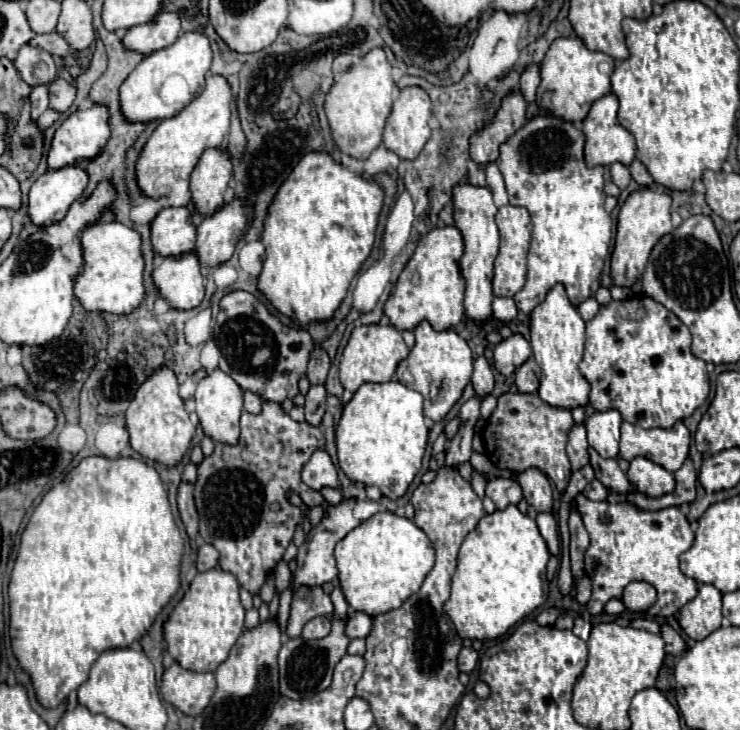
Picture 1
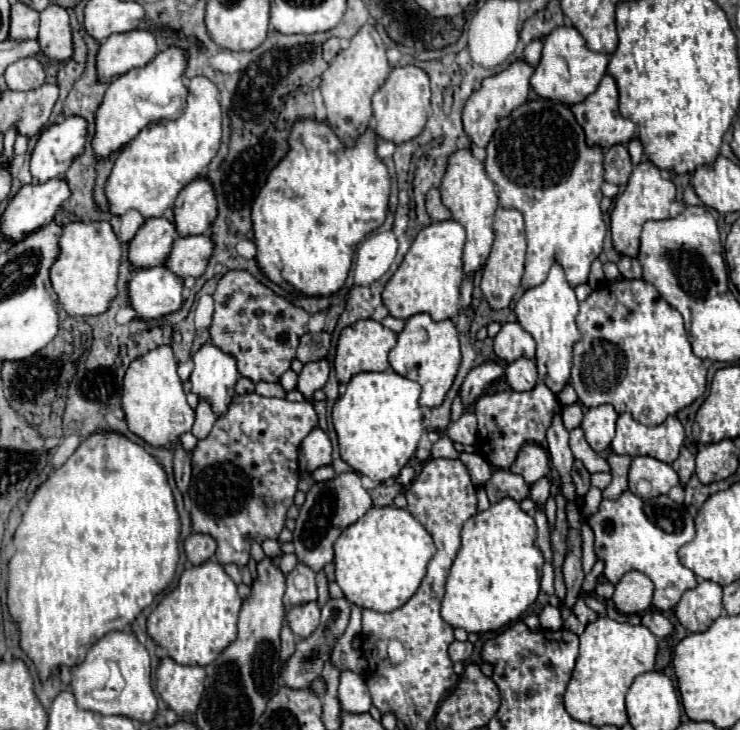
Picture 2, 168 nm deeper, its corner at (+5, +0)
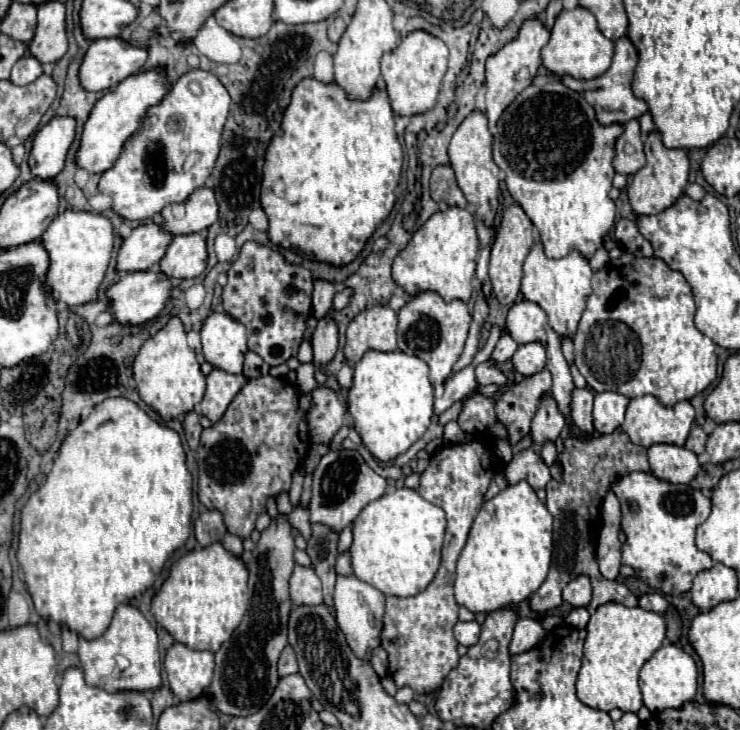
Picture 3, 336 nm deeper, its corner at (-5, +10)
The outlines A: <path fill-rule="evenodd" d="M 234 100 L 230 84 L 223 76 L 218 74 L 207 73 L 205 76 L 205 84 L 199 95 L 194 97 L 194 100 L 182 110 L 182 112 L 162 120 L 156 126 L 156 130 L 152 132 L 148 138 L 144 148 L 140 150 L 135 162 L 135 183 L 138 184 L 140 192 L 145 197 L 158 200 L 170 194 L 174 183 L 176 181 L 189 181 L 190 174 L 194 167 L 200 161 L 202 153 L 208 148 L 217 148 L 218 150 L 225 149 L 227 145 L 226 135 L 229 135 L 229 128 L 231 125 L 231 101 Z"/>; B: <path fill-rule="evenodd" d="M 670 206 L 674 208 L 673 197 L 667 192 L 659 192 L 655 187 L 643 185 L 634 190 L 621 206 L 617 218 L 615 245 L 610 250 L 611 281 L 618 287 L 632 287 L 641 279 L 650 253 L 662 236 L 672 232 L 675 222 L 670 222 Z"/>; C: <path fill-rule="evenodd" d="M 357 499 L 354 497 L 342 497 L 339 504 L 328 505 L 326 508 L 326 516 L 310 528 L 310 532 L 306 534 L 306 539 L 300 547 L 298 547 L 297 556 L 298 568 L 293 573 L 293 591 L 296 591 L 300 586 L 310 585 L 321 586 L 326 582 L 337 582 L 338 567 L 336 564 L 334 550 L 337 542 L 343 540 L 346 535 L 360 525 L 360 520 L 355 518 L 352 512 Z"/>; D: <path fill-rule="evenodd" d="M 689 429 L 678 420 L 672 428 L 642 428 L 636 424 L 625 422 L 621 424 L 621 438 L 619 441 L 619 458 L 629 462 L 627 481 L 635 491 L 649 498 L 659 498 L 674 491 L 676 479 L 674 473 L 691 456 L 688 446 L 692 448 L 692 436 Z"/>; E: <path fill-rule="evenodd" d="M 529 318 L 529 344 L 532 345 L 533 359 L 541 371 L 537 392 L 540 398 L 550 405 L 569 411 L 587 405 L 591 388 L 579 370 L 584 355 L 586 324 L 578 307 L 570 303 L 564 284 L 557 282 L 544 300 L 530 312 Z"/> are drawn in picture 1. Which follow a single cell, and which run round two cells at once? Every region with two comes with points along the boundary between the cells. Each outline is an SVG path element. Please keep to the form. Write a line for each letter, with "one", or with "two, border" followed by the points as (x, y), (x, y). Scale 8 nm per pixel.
A: one
B: one
C: one
D: two, border (629, 463), (636, 456), (645, 456), (656, 463), (660, 463), (672, 472)
E: one

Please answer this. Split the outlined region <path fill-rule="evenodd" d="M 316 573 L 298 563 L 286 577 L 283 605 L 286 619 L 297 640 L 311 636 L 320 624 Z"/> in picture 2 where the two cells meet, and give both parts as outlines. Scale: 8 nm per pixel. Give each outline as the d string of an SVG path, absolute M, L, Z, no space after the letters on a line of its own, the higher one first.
M298 563L286 577L286 591L282 601L285 611L316 602L317 599L316 573L312 568Z
M309 602L290 609L285 618L297 640L304 639L320 624L320 607L316 602Z

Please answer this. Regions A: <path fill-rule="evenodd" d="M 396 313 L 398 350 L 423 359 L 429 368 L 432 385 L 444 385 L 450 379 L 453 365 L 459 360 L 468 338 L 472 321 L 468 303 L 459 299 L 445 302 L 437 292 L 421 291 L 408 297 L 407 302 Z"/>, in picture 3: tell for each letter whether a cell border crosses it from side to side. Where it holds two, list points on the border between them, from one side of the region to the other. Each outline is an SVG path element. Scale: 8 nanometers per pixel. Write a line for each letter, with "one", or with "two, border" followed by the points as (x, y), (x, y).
A: one

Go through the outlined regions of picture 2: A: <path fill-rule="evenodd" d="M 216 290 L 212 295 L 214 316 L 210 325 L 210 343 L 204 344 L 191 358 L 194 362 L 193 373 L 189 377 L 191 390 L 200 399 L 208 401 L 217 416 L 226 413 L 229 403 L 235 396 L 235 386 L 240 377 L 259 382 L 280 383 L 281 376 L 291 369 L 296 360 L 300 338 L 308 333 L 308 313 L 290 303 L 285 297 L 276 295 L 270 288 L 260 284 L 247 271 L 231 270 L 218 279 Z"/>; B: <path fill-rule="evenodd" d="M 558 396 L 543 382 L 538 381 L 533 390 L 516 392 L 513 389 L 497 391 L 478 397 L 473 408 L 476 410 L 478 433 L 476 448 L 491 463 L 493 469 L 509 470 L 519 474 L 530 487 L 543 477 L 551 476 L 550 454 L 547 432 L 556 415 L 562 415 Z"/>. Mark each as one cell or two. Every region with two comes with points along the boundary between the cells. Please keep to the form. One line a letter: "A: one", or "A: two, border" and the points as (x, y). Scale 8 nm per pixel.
A: two, border (210, 343), (215, 344), (235, 361), (236, 370), (240, 376)
B: two, border (549, 457), (537, 443), (528, 442), (517, 453), (508, 469)

